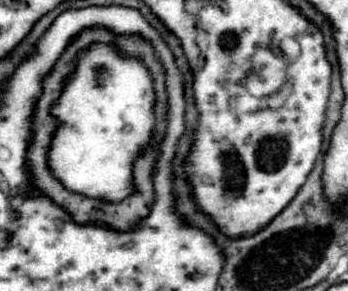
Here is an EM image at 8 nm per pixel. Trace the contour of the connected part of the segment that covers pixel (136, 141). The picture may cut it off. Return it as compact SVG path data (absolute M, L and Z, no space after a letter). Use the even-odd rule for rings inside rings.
M96 45L90 51L78 55L76 75L70 81L52 107L52 115L60 121L60 129L54 135L48 163L52 173L70 191L82 193L86 197L96 197L104 201L120 201L128 197L132 189L132 163L136 155L148 145L150 131L154 129L154 89L146 67L136 59L124 59L114 49L106 45Z

